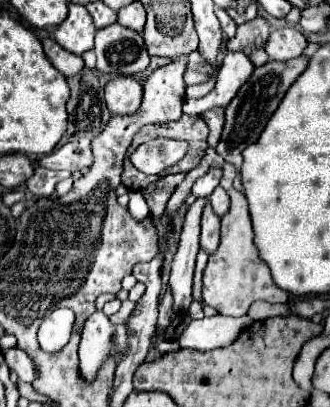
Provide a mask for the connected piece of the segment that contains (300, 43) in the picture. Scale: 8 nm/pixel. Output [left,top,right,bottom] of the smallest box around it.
[265,27,307,61]

